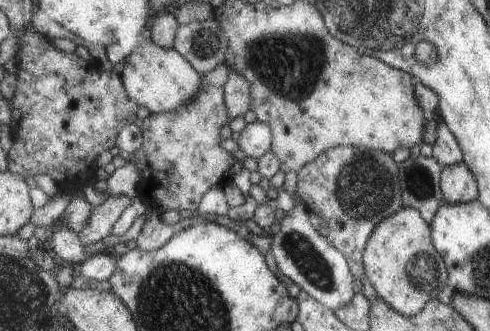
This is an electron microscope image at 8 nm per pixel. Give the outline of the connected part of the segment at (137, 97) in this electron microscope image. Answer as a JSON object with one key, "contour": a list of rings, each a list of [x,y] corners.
{"contour":[[[152,40],[132,44],[131,48],[120,76],[127,95],[136,101],[137,106],[147,107],[152,113],[175,111],[195,99],[195,95],[202,90],[203,76],[174,48],[159,47]]]}

